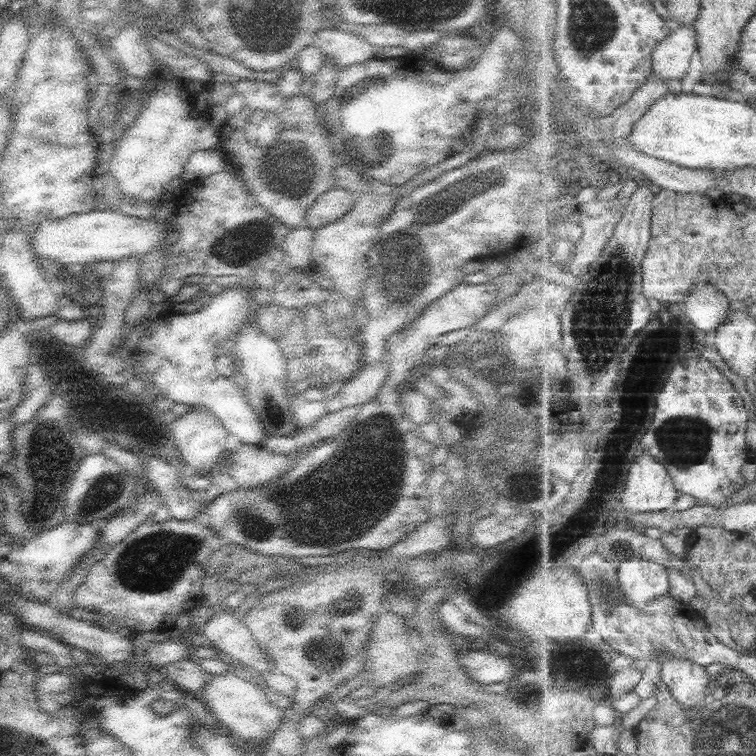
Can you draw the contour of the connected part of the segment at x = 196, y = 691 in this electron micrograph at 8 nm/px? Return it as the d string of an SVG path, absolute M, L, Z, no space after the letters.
M190 659L168 665L163 674L174 680L181 689L195 696L201 695L208 683L206 671L202 669L201 664L192 662Z

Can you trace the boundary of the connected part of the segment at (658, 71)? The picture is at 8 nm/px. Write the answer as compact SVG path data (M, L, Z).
M680 25L665 38L654 52L653 74L661 80L680 82L688 76L692 56L698 51L698 37L695 25Z

